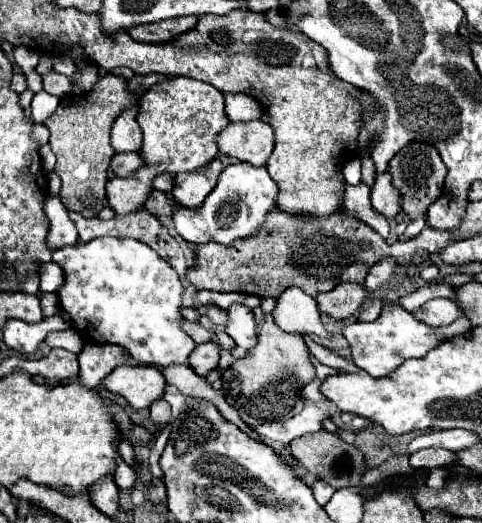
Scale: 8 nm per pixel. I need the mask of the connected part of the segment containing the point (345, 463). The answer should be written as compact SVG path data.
M325 429L317 431L317 433L307 433L301 435L297 439L291 441L291 453L299 459L299 463L313 475L317 475L319 479L331 483L335 489L339 487L355 487L359 485L361 475L365 473L365 463L363 463L363 453L355 447L349 445L345 441L339 439L339 435L329 433Z

